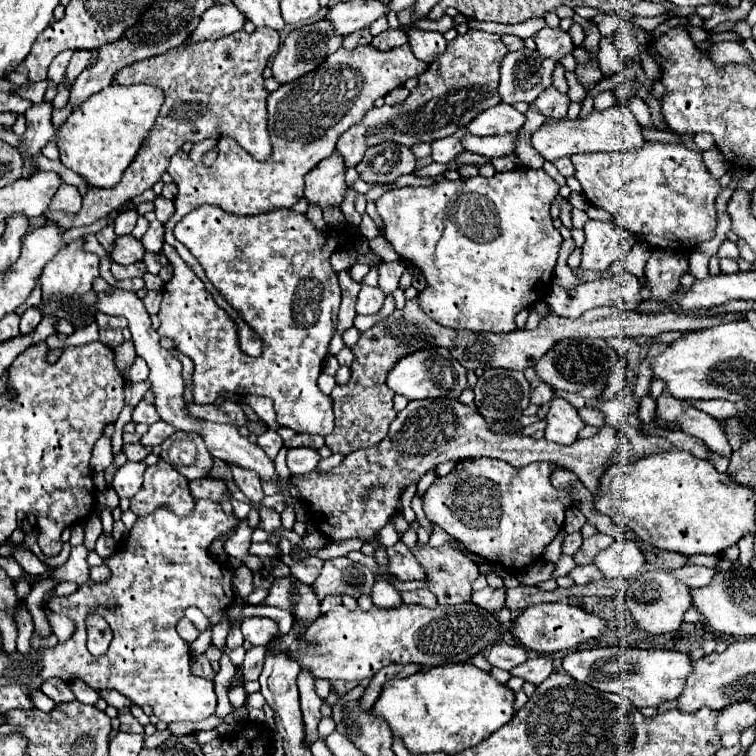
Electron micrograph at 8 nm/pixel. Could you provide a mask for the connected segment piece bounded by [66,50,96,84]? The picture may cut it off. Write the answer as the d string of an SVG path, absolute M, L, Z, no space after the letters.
M78 50L78 52L74 52L74 56L72 56L72 60L70 60L70 66L68 66L68 70L66 70L66 78L70 80L70 84L76 80L76 76L78 76L84 68L88 68L88 66L92 66L92 64L96 64L96 58L92 56L90 50Z

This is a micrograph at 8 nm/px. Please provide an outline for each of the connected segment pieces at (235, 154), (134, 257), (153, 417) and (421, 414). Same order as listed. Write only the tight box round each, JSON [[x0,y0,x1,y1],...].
[[164,44,428,244],[112,236,144,264],[132,402,160,424],[292,400,620,608]]

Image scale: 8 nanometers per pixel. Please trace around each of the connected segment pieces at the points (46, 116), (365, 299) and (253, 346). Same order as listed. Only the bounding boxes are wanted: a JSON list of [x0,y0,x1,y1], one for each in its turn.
[[20,100,54,178],[356,284,386,314],[236,320,262,356]]

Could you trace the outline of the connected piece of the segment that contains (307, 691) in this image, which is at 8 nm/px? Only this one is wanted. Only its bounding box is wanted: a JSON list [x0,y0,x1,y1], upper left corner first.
[296,672,322,744]

